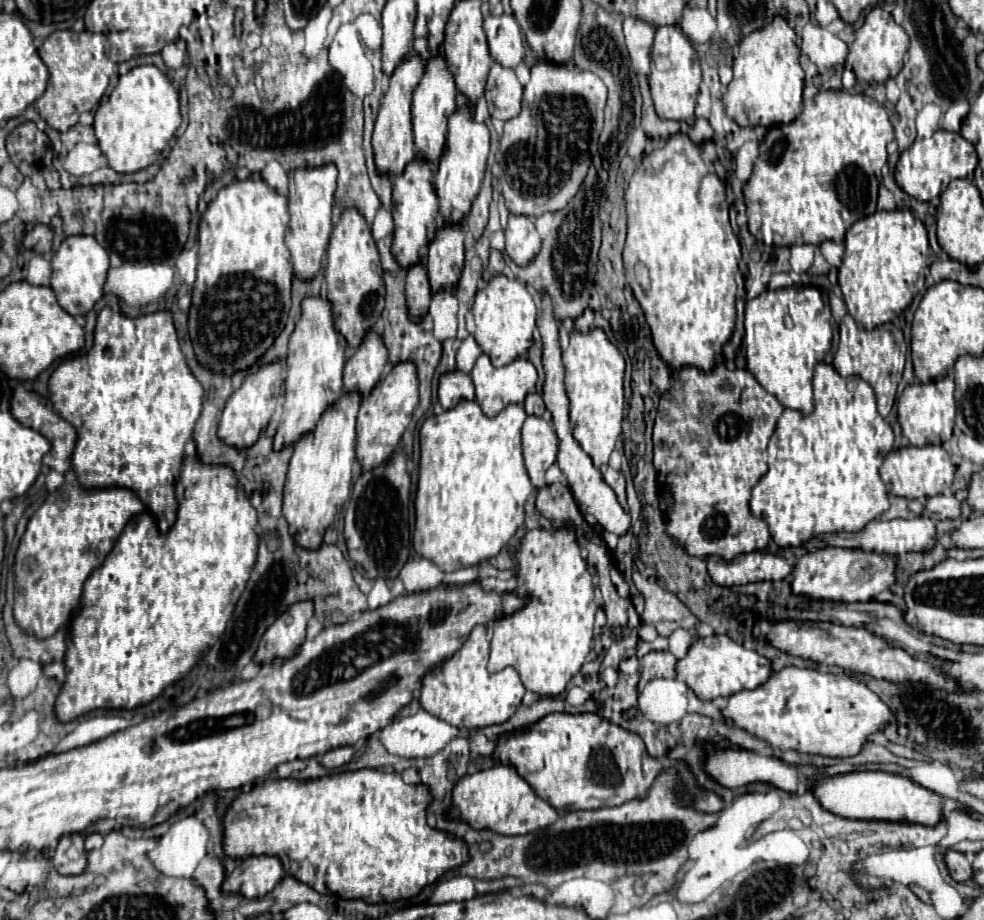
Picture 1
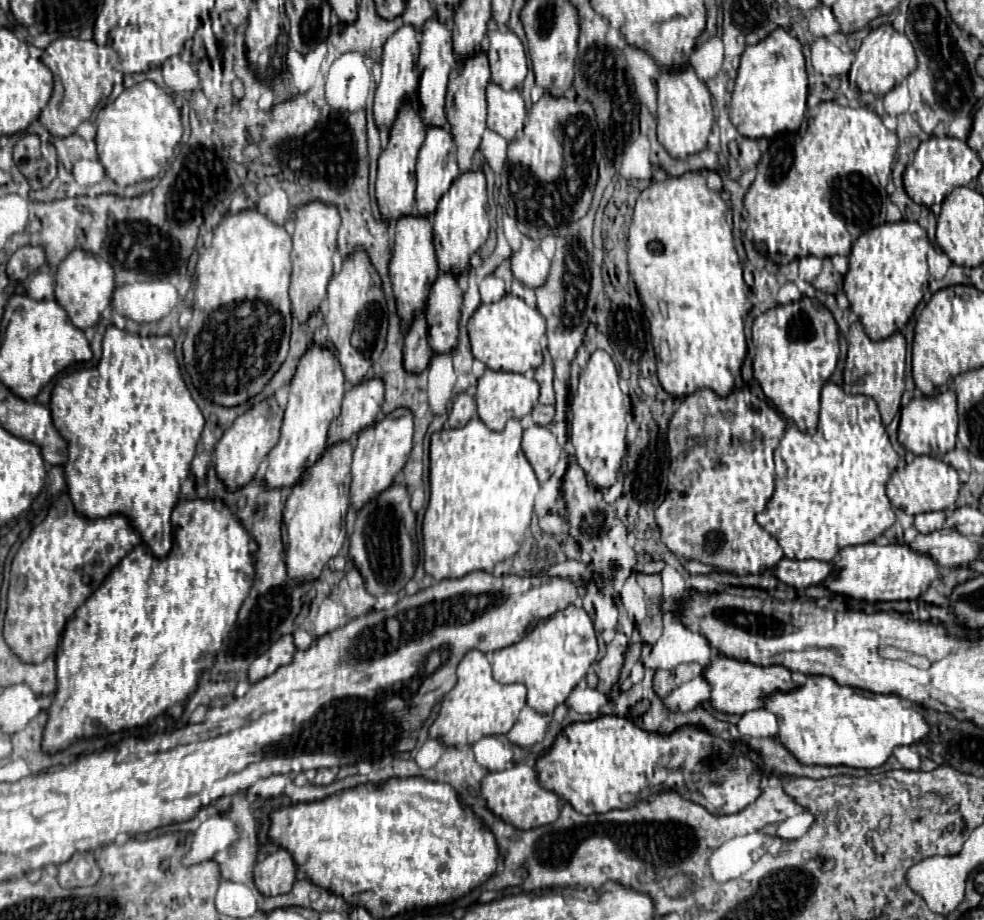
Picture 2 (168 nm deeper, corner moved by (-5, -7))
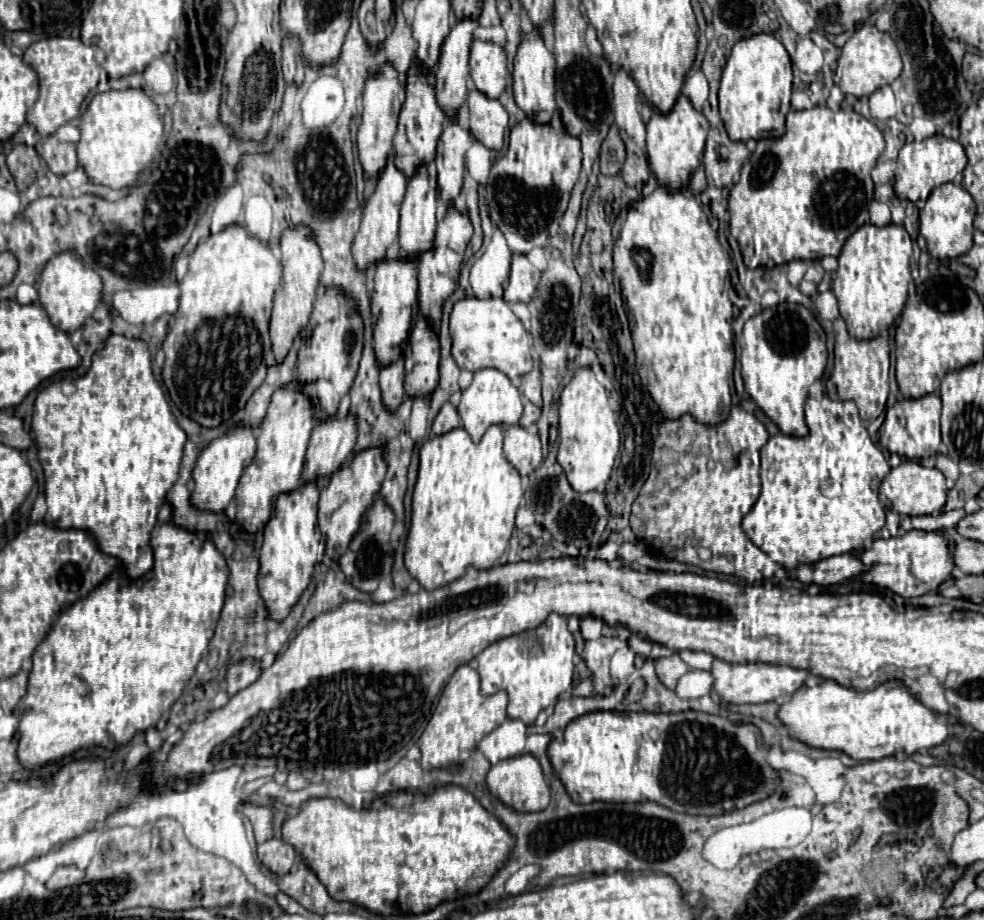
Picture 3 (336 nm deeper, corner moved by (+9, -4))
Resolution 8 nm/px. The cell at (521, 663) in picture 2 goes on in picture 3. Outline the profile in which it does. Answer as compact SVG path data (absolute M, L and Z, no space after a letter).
M552 613L540 627L534 629L538 641L528 641L526 635L512 635L486 647L478 657L480 691L488 697L496 691L508 693L508 717L532 725L542 709L548 709L558 697L572 687L574 677L574 637L566 627L566 617Z

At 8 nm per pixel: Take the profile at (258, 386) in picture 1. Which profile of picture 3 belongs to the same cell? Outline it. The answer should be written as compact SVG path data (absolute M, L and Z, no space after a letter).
M234 427L224 437L214 439L198 457L196 467L192 471L194 491L192 491L192 507L212 513L222 513L230 501L234 499L234 491L244 469L250 465L256 453L256 435L250 427Z

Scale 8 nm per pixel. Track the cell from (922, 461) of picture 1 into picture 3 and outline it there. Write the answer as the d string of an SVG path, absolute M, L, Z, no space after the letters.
M902 461L894 467L880 485L880 501L886 509L898 515L932 515L940 513L946 505L946 481L938 469L928 469L914 461Z

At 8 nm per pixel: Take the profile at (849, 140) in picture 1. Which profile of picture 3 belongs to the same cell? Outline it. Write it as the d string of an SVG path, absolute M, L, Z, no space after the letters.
M812 107L806 111L790 111L786 117L786 133L782 137L774 137L774 139L760 139L756 151L750 155L750 159L742 165L742 173L738 183L732 187L730 195L728 195L728 213L730 213L730 233L732 237L738 241L742 257L744 257L744 265L748 269L756 269L756 267L776 267L776 265L784 265L788 261L794 259L822 259L826 255L838 257L840 249L844 245L844 241L860 227L866 225L870 221L868 217L868 205L874 201L874 183L870 179L870 171L874 169L878 157L884 151L884 135L880 133L880 129L864 119L862 115L854 113L854 111L832 111L830 107Z

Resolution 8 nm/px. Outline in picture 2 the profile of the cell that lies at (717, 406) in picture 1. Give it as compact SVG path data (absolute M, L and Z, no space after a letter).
M700 388L680 400L678 410L668 422L670 474L666 500L656 510L662 542L678 558L698 560L722 572L744 576L764 574L780 558L782 548L758 522L756 514L764 510L774 492L774 460L772 454L786 430L786 420L776 408L760 400L748 388L734 388L728 396L718 396L710 388Z

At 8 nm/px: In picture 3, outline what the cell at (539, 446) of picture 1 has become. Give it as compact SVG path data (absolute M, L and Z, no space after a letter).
M512 425L504 431L504 455L520 475L530 475L542 463L538 433Z

